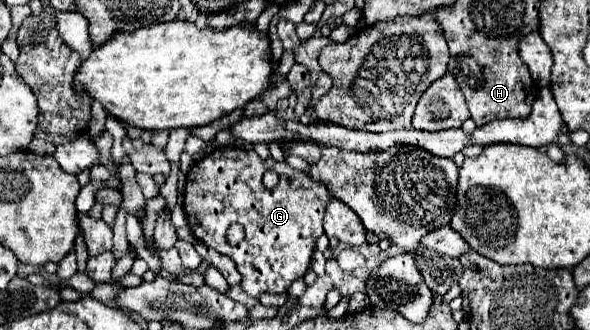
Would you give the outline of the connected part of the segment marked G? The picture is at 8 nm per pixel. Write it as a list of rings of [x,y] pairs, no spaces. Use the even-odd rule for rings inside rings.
[[[218,147],[216,151],[204,155],[188,171],[184,187],[184,211],[192,235],[218,253],[232,257],[236,269],[242,275],[240,287],[256,299],[262,293],[286,293],[298,277],[304,277],[316,249],[316,239],[324,233],[322,217],[328,201],[328,189],[322,183],[312,181],[310,175],[292,169],[286,161],[274,161],[272,157],[262,159],[252,149],[248,151],[242,147]],[[266,169],[274,169],[280,175],[280,181],[274,189],[266,189],[262,185],[262,175]],[[232,223],[240,223],[246,233],[244,241],[240,241],[238,245],[230,245],[226,241],[226,231]]]

